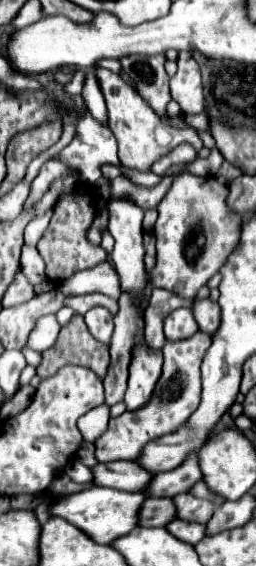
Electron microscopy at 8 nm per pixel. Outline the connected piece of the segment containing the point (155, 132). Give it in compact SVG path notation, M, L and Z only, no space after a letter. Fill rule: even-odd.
M96 67L94 73L98 77L102 95L106 99L108 129L112 129L112 133L114 133L114 137L118 141L118 157L120 157L122 165L132 167L132 169L148 171L152 161L160 159L164 153L172 151L174 147L184 143L184 141L193 145L196 151L203 148L202 139L198 137L196 129L192 129L192 127L186 127L186 129L168 127L168 123L162 121L160 117L156 117L156 113L138 111L138 97L134 93L122 93L122 77L120 75L116 75L116 73L108 71L108 69L102 69L102 67Z

